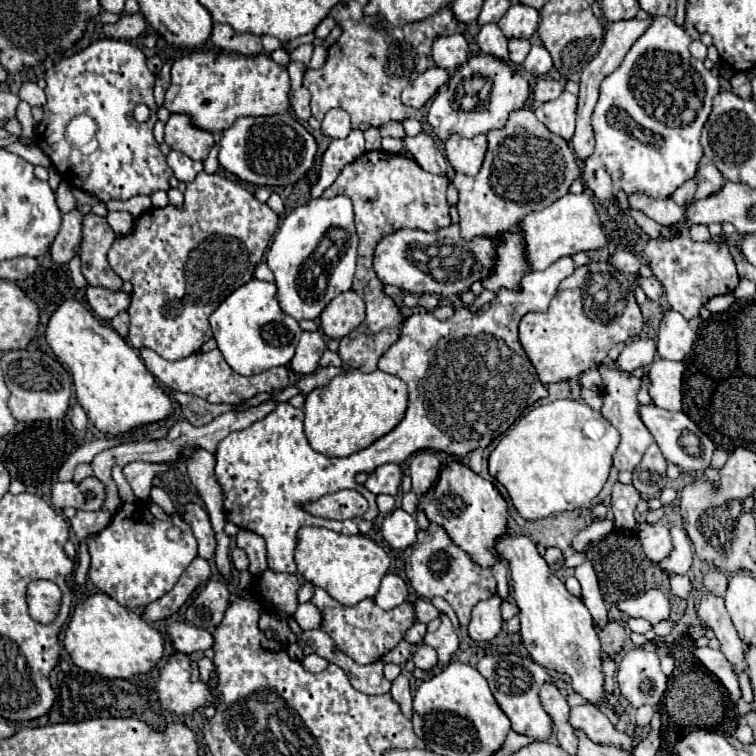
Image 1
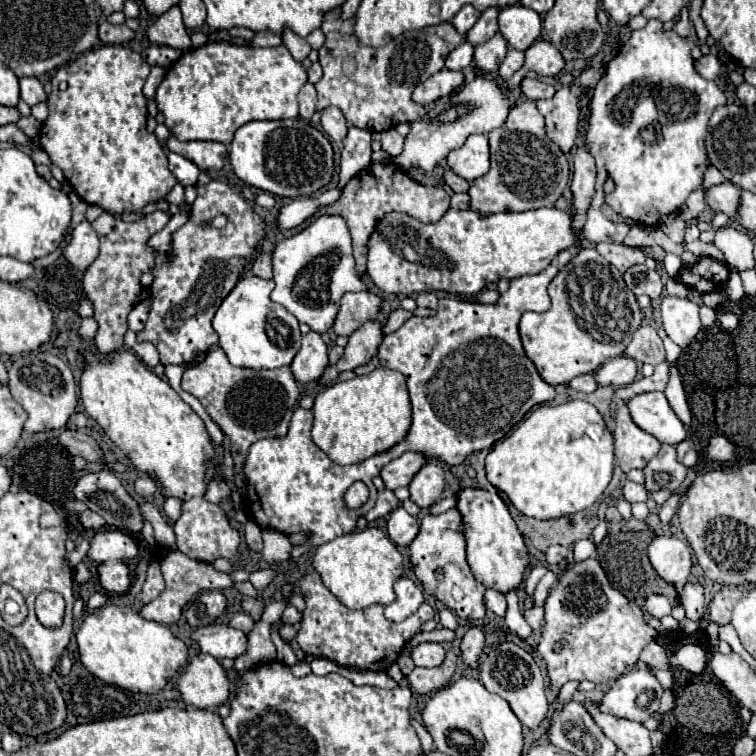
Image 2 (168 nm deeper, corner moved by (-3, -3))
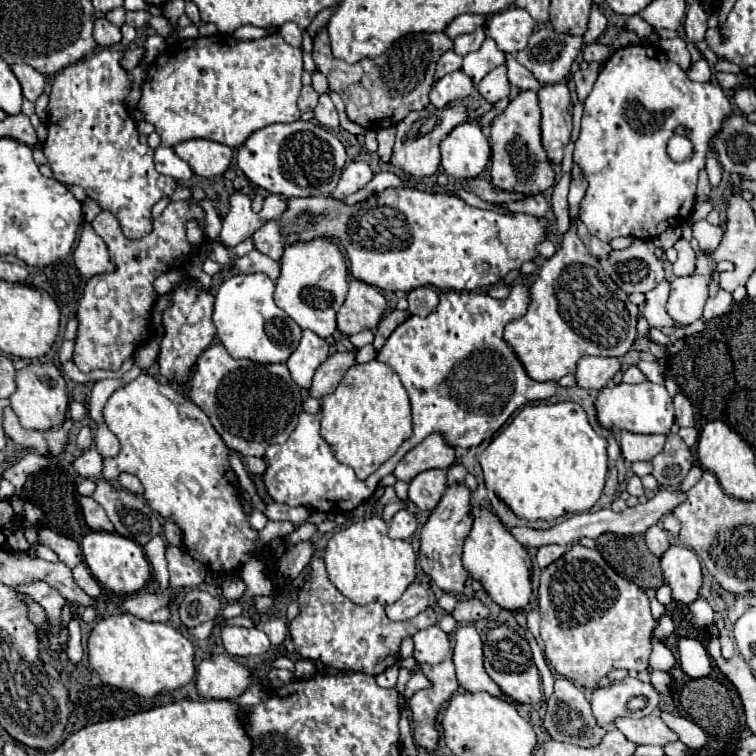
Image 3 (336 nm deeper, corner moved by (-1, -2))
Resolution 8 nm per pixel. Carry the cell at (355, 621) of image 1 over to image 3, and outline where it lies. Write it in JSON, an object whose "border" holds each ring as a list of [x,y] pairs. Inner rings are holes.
{"border":[[[314,558],[310,562],[310,576],[298,594],[298,604],[300,614],[288,626],[296,652],[304,660],[320,662],[328,668],[362,672],[370,676],[378,676],[398,662],[400,644],[406,636],[414,636],[418,630],[436,624],[436,614],[432,608],[420,612],[410,620],[392,622],[388,620],[380,602],[372,602],[366,606],[354,604],[330,582],[322,558]]]}

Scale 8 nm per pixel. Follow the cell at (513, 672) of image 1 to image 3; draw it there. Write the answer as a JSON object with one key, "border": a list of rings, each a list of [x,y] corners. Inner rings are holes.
{"border":[[[496,626],[486,632],[484,640],[484,668],[488,676],[506,692],[510,698],[516,702],[530,706],[530,704],[540,704],[542,700],[542,688],[540,688],[540,676],[538,668],[532,662],[530,646],[528,640],[522,638],[518,632],[514,632],[508,626]]]}

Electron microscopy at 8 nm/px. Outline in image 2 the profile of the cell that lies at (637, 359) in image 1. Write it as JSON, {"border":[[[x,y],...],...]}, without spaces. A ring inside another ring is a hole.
{"border":[[[620,355],[620,357],[606,361],[594,373],[594,377],[596,377],[598,385],[624,387],[624,385],[630,385],[636,379],[636,373],[638,373],[638,363],[628,355]]]}

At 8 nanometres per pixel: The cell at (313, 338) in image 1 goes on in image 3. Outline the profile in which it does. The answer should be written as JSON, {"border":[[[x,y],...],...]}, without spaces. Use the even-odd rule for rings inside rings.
{"border":[[[304,330],[298,348],[292,352],[292,356],[286,362],[292,374],[292,380],[300,388],[308,388],[312,384],[314,370],[328,358],[328,352],[330,352],[330,346],[326,344],[326,340],[322,340],[310,330]]]}

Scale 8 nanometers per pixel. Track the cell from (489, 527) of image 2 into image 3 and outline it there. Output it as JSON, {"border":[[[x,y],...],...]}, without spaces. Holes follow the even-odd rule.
{"border":[[[474,506],[474,526],[464,542],[464,568],[474,580],[478,580],[486,594],[504,610],[518,612],[530,604],[532,584],[530,584],[530,556],[526,548],[506,530],[496,514]]]}

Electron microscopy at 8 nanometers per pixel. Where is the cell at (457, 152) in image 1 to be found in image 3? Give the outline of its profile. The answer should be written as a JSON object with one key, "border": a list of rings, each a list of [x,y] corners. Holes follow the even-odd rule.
{"border":[[[474,122],[458,124],[442,142],[442,168],[448,176],[468,180],[482,174],[490,160],[488,138]]]}

